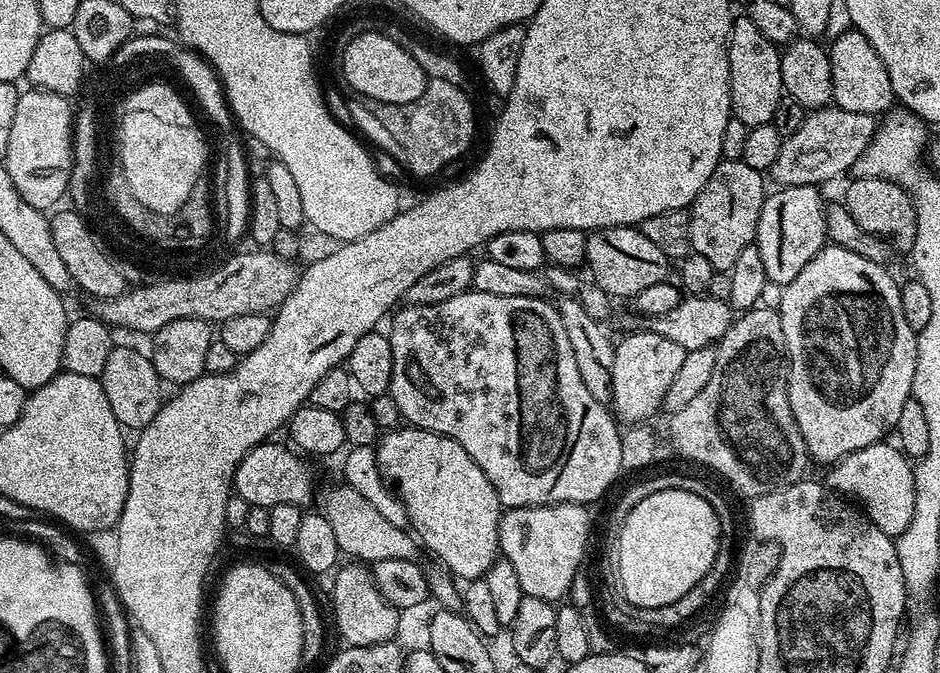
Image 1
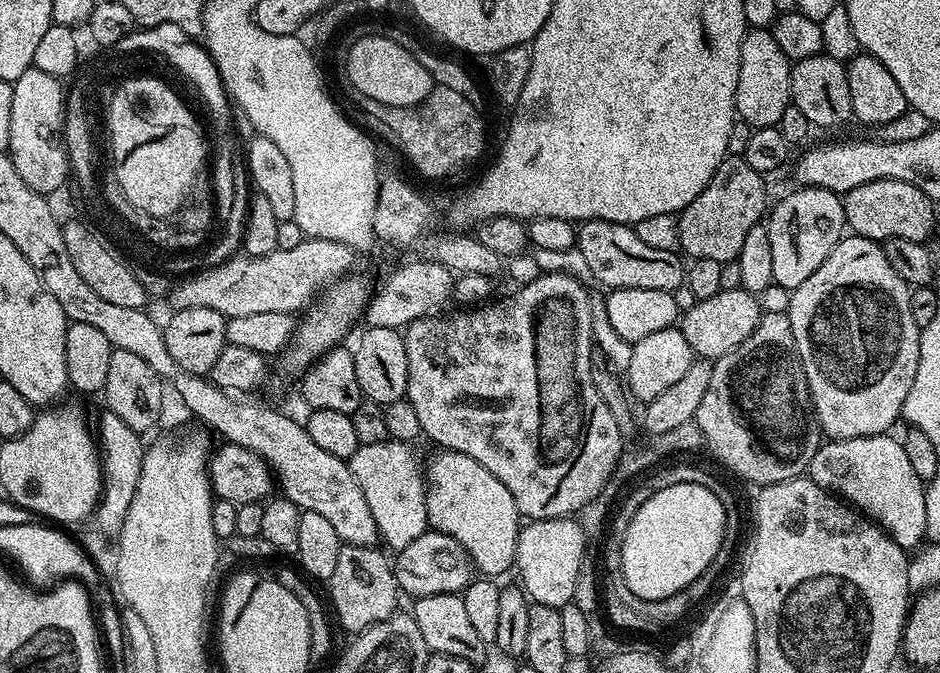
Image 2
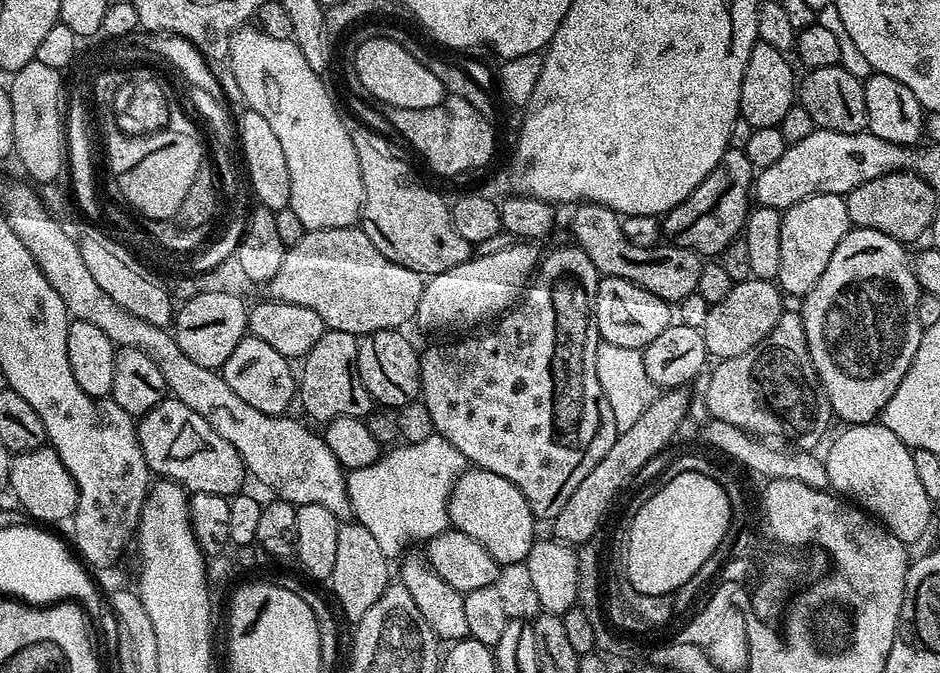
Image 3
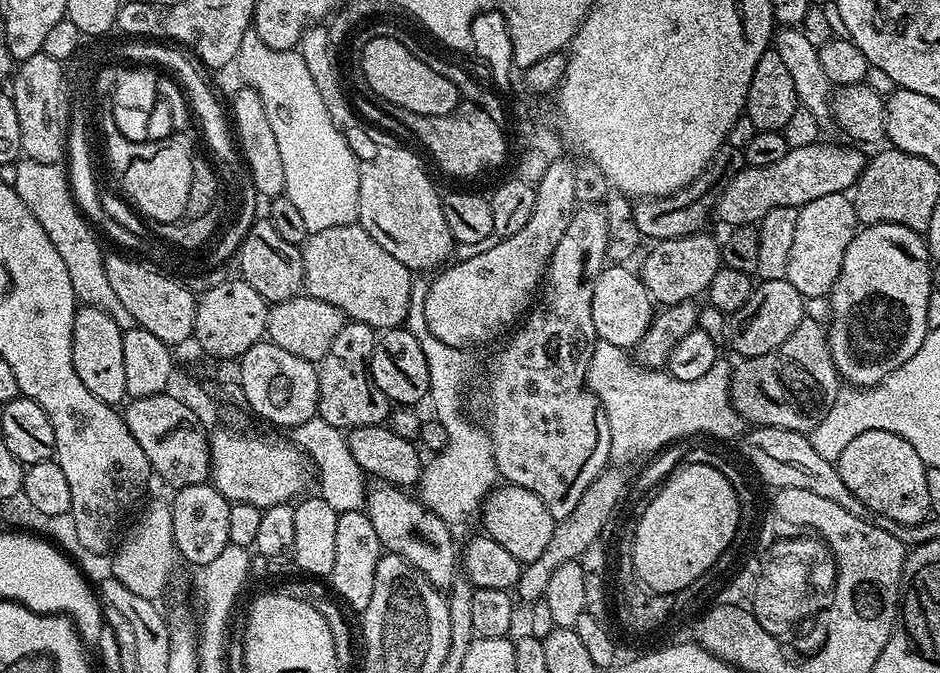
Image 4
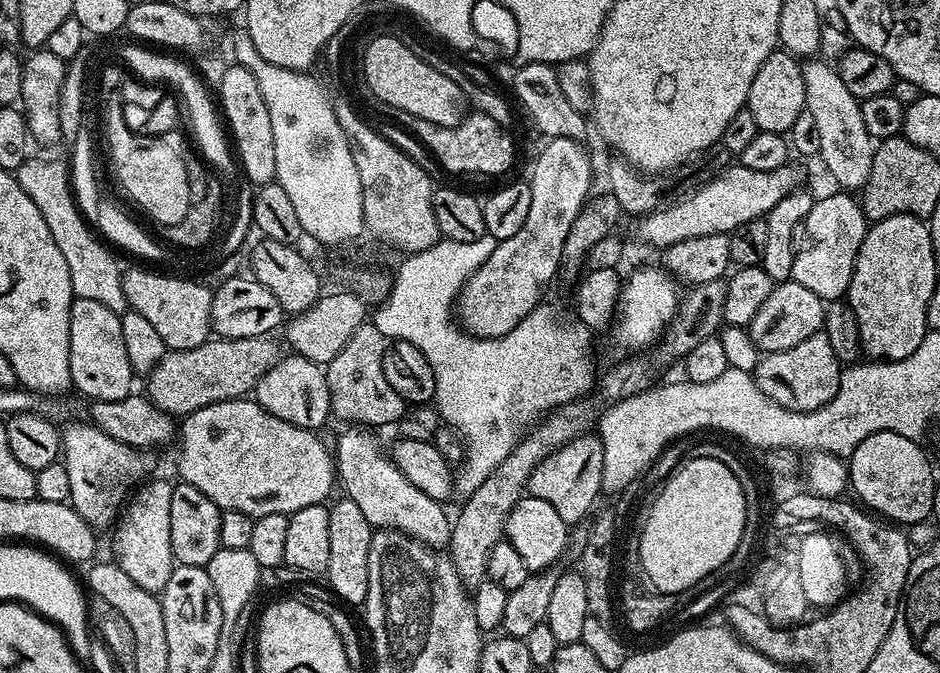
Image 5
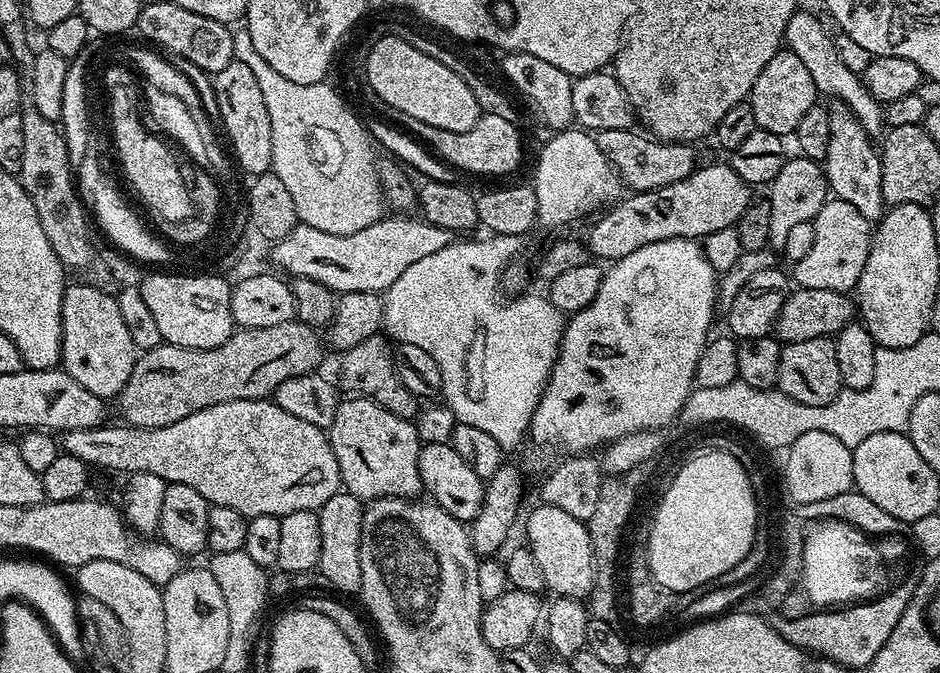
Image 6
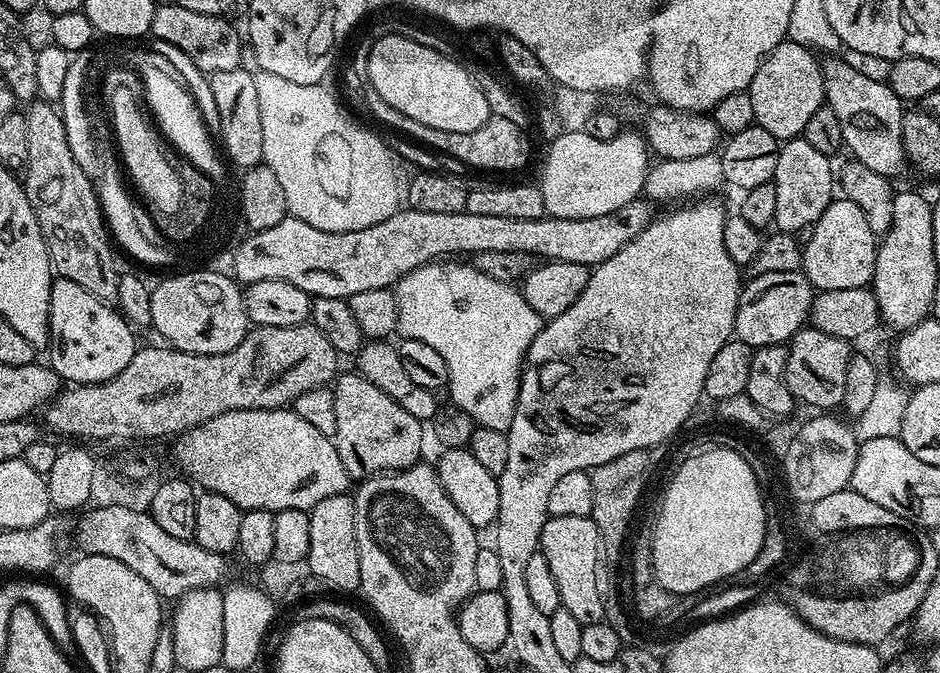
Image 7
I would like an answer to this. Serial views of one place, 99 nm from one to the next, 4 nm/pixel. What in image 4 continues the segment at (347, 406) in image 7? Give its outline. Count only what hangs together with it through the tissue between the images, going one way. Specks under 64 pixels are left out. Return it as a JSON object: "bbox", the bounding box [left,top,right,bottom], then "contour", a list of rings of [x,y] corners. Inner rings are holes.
{"bbox":[366,482,458,590],"contour":[[[376,482],[367,489],[366,511],[370,522],[374,522],[374,534],[378,534],[381,545],[389,552],[397,552],[413,564],[432,585],[448,590],[458,572],[458,544],[452,537],[453,529],[438,514],[434,514],[411,491],[395,484]]]}

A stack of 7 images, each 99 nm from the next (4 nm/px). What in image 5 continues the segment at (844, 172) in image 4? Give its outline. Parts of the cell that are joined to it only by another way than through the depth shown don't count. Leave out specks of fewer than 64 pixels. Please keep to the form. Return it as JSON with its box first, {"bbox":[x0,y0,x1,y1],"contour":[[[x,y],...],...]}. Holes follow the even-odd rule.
{"bbox":[635,162,801,250],"contour":[[[738,162],[715,173],[712,179],[705,180],[689,196],[676,200],[673,204],[665,203],[655,210],[643,213],[635,221],[636,236],[653,244],[657,250],[674,246],[674,242],[686,242],[686,238],[702,238],[702,234],[725,234],[732,232],[742,222],[759,220],[767,217],[770,210],[786,194],[801,187],[800,172],[789,162],[778,166],[778,170],[750,170]]]}

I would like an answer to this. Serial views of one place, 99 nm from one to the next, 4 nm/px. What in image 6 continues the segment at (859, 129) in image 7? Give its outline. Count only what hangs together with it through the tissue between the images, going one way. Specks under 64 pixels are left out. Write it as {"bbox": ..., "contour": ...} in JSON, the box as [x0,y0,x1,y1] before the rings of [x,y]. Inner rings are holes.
{"bbox":[784,10,885,138],"contour":[[[797,10],[793,14],[790,22],[786,22],[784,44],[786,45],[787,51],[798,54],[799,60],[806,65],[806,70],[810,74],[810,78],[814,78],[814,86],[816,87],[817,93],[824,95],[825,92],[826,95],[833,96],[831,98],[833,101],[839,102],[844,107],[850,109],[852,115],[868,131],[869,136],[876,138],[885,131],[885,105],[873,98],[870,90],[864,88],[863,79],[857,73],[852,72],[850,66],[844,65],[842,58],[838,58],[833,33],[830,34],[824,29],[823,22],[814,13]]]}

